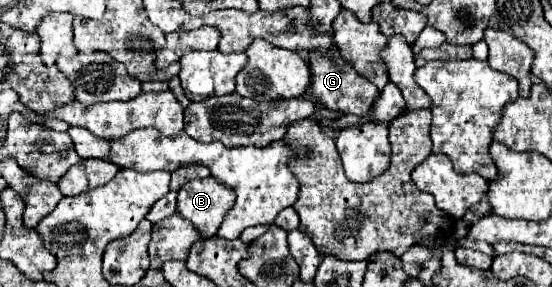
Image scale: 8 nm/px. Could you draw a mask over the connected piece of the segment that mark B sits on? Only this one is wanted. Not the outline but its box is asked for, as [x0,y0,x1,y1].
[176,177,236,237]

